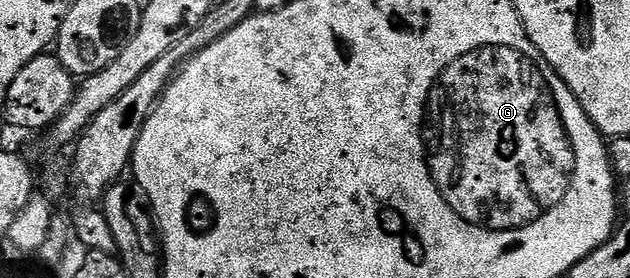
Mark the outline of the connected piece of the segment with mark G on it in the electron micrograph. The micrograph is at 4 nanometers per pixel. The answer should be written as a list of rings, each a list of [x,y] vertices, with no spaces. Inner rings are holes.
[[[483,45],[481,49],[470,51],[454,63],[450,63],[442,71],[442,75],[436,80],[436,84],[428,90],[428,104],[424,115],[424,144],[428,154],[428,166],[432,172],[434,183],[438,187],[440,194],[450,208],[464,221],[470,222],[483,229],[493,229],[494,231],[506,231],[507,229],[520,229],[523,225],[537,221],[546,211],[550,211],[558,203],[562,203],[562,195],[572,182],[572,172],[576,166],[576,156],[572,150],[570,139],[562,127],[562,119],[558,115],[558,107],[550,95],[548,85],[544,82],[544,74],[541,66],[533,58],[522,55],[510,47],[501,45]]]

